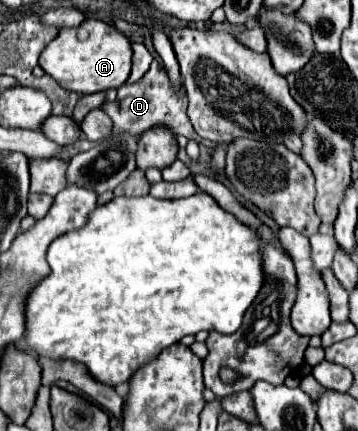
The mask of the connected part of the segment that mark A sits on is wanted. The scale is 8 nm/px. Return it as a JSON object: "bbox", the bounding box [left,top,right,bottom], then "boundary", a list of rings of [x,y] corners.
{"bbox":[40,18,130,94],"boundary":[[[88,18],[78,28],[60,30],[58,36],[42,50],[40,66],[62,88],[78,94],[94,94],[100,90],[120,88],[130,76],[130,58],[130,40],[122,32],[102,20]]]}

